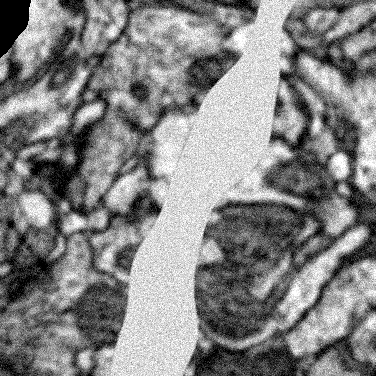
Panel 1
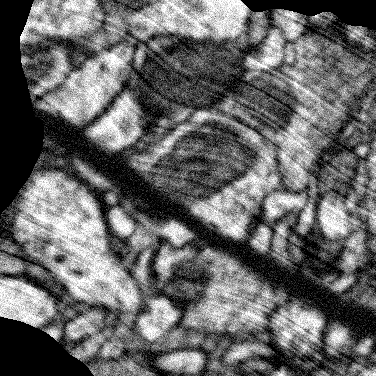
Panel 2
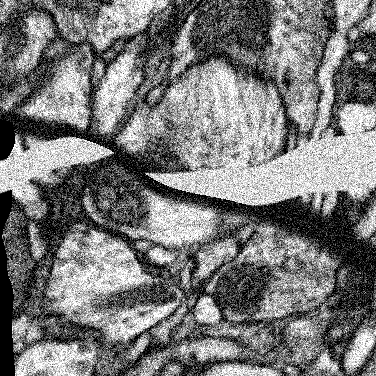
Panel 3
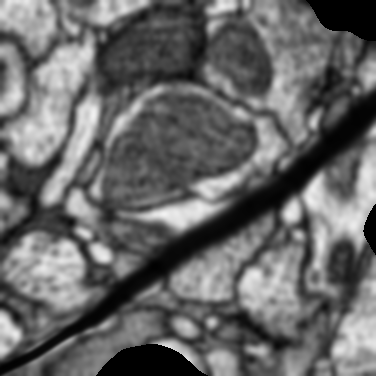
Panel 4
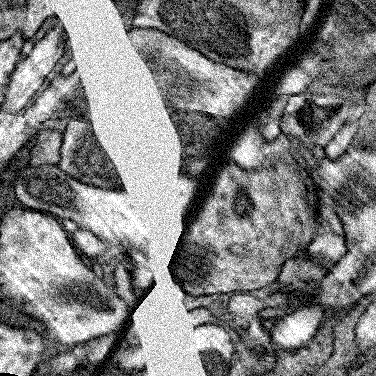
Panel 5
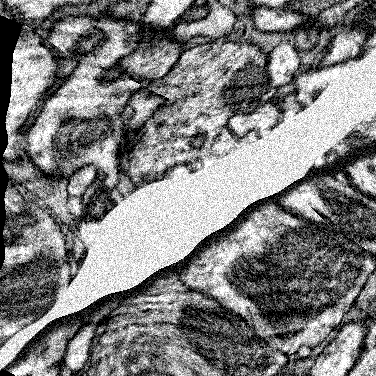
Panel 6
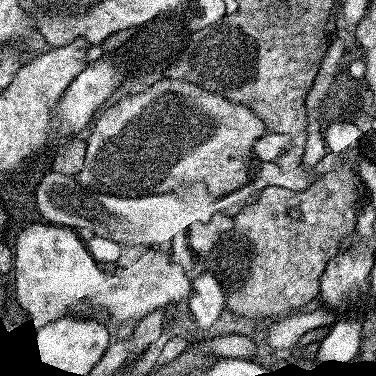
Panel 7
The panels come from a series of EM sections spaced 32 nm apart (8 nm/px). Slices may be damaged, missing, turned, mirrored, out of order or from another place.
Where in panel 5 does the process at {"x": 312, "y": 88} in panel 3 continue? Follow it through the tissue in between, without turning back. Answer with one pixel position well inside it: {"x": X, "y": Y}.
{"x": 253, "y": 26}

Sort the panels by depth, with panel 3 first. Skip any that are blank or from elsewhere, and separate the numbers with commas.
3, 5, 6, 7, 2, 1, 4

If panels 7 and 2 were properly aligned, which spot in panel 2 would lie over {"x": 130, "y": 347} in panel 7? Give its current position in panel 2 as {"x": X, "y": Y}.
{"x": 72, "y": 329}

